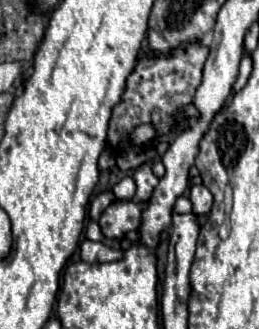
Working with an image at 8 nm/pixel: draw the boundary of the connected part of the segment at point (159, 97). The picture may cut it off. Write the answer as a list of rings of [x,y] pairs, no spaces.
[[[187,44],[175,50],[169,58],[143,58],[137,62],[135,70],[127,80],[125,94],[121,102],[113,108],[113,116],[109,122],[109,144],[115,148],[119,140],[139,124],[151,122],[159,134],[165,134],[173,128],[171,114],[183,106],[193,102],[195,88],[201,82],[201,70],[207,60],[209,50],[201,44]]]

